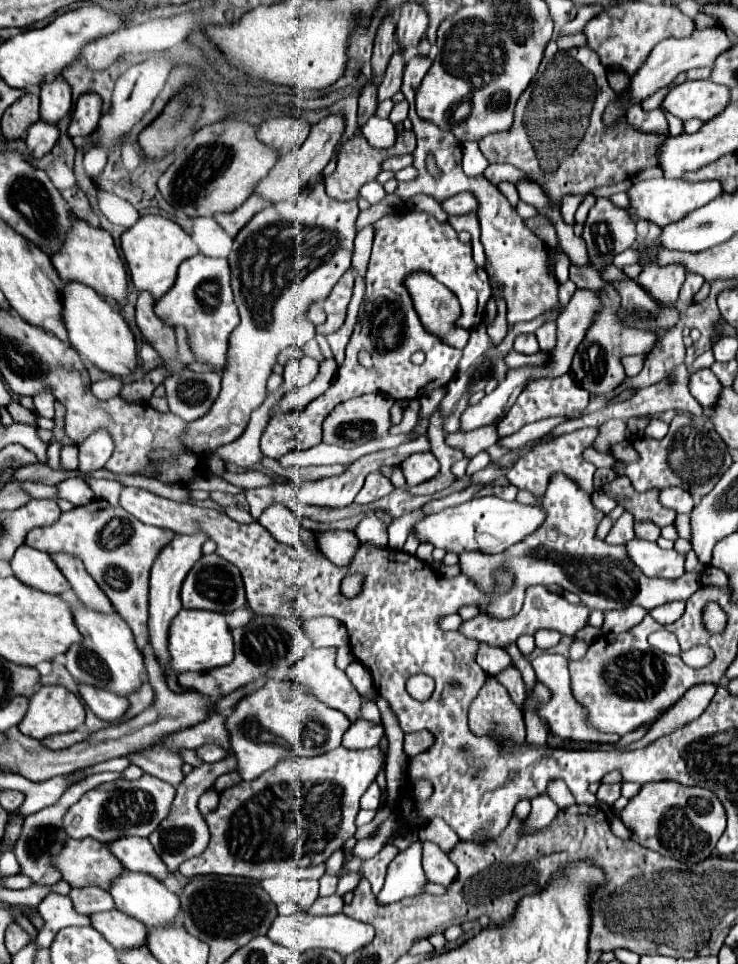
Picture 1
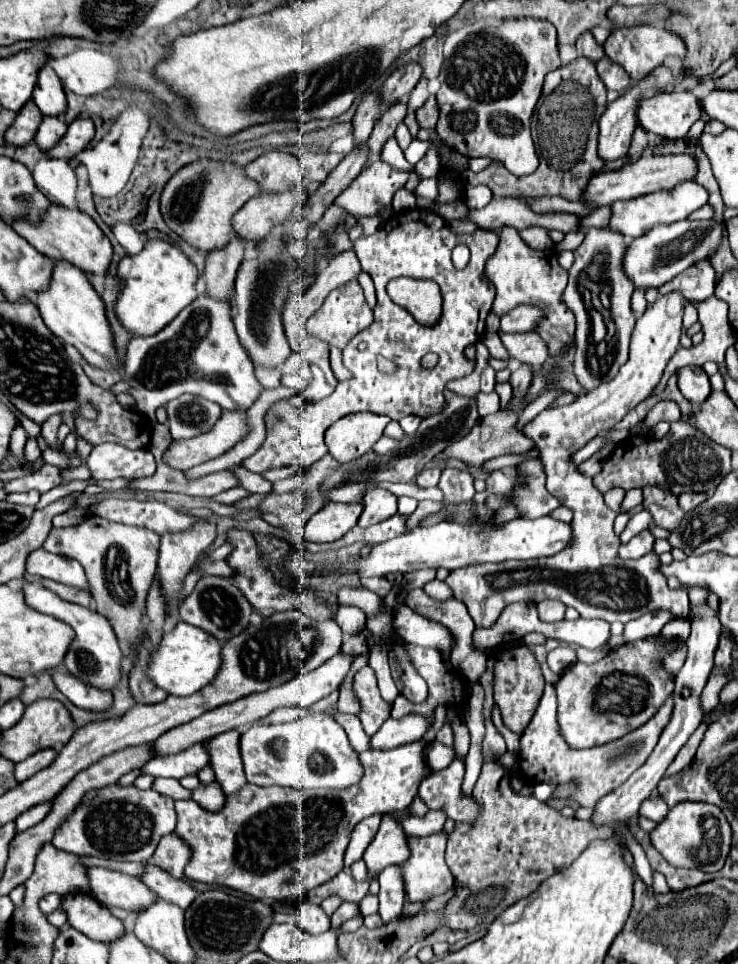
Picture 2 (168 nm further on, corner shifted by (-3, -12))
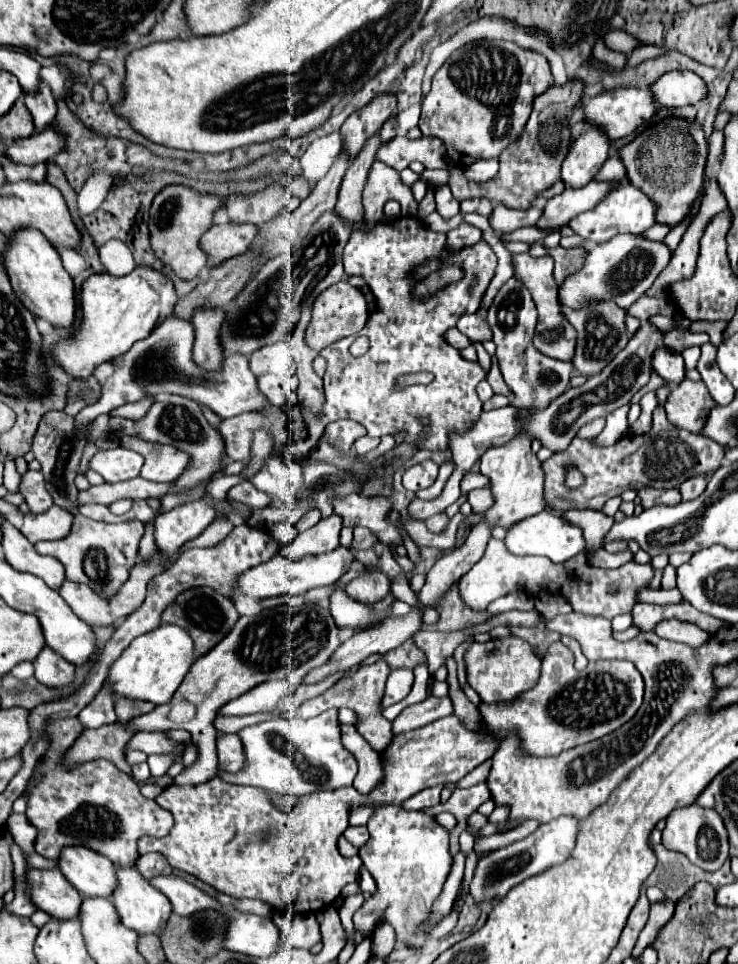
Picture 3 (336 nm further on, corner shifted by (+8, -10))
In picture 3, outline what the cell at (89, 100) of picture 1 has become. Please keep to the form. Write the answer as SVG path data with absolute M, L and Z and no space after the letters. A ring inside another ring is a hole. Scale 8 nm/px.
M46 129L42 133L34 133L32 137L12 141L4 149L4 155L20 165L36 165L56 157L56 153L62 151L62 139L64 137L54 129Z

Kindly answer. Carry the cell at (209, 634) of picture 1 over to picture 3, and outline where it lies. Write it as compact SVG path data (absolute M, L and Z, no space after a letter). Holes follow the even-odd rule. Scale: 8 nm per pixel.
M160 625L158 629L136 637L114 661L114 665L110 665L106 685L110 685L112 697L150 701L154 705L168 703L194 663L192 647L194 643L190 635L176 625Z

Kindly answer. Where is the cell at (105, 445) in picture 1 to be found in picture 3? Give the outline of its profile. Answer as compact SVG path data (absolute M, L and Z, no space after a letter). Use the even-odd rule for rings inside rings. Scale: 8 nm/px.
M114 447L114 449L98 451L90 463L90 469L100 473L104 481L116 483L116 481L134 479L140 473L142 465L144 465L144 457L138 455L136 451Z

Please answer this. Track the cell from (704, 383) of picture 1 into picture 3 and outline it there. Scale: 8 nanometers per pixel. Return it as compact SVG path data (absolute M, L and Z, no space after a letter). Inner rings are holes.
M660 345L652 357L652 369L666 381L666 383L680 383L684 379L684 359L680 353L670 351L668 347Z

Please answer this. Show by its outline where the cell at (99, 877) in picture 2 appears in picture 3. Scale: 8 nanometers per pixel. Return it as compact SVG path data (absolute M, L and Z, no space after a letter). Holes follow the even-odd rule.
M84 845L64 847L58 857L58 869L80 895L110 897L114 891L116 877L112 861Z

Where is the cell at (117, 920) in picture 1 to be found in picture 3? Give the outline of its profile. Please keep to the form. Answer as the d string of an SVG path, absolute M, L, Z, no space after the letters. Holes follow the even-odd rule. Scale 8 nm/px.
M26 869L24 879L26 879L26 893L30 901L36 905L36 909L44 909L50 917L58 917L58 919L78 917L78 905L82 903L80 895L66 881L66 877L62 877L58 869Z

